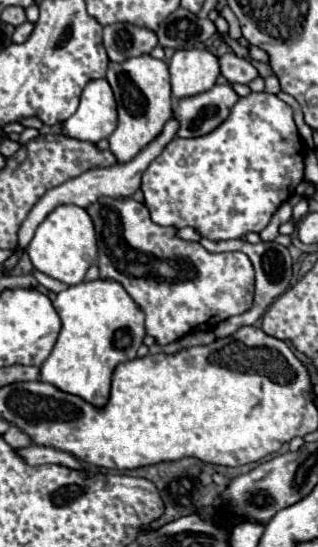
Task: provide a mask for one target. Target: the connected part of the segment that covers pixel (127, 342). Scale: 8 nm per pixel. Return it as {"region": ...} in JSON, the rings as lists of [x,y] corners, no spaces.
{"region":[[[101,279],[89,281],[89,283],[79,283],[75,287],[69,287],[65,291],[61,291],[57,295],[57,299],[53,301],[53,307],[57,309],[63,327],[61,327],[59,339],[57,339],[51,355],[41,365],[39,381],[51,383],[59,391],[77,395],[83,401],[91,403],[93,407],[101,409],[109,401],[111,377],[113,377],[115,367],[119,363],[123,363],[123,361],[129,361],[129,359],[137,357],[137,349],[141,347],[143,337],[145,337],[145,313],[127,295],[127,291],[119,283],[115,283],[115,281],[101,281]]]}

